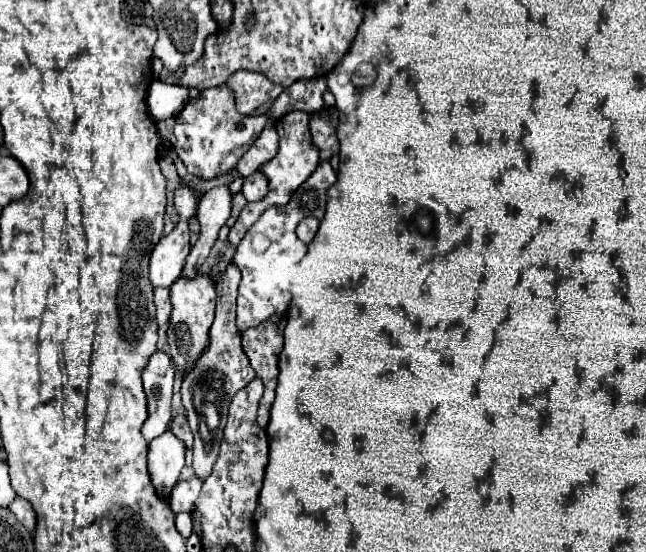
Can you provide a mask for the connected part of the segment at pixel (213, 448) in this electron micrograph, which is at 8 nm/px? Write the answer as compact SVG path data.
M228 265L224 279L216 283L218 289L218 305L216 305L216 319L210 329L210 345L200 355L200 361L182 381L182 403L186 407L186 417L190 423L190 431L194 435L194 475L202 481L210 475L212 465L218 457L218 449L222 443L222 431L228 417L228 401L246 387L254 377L254 369L248 363L248 357L242 351L240 331L236 329L236 295L238 295L238 281L240 271L234 265Z

